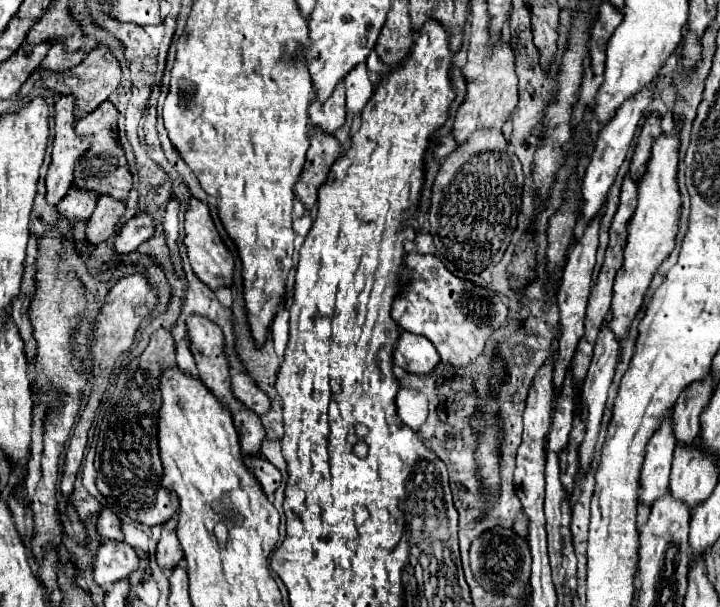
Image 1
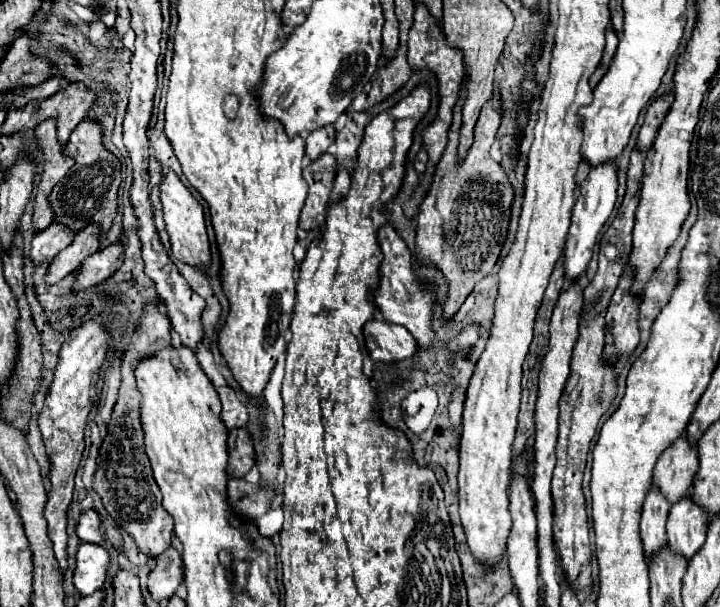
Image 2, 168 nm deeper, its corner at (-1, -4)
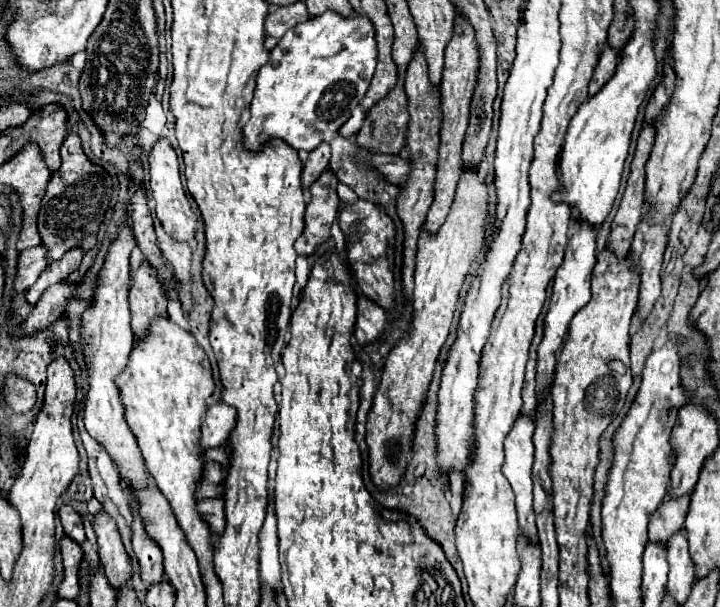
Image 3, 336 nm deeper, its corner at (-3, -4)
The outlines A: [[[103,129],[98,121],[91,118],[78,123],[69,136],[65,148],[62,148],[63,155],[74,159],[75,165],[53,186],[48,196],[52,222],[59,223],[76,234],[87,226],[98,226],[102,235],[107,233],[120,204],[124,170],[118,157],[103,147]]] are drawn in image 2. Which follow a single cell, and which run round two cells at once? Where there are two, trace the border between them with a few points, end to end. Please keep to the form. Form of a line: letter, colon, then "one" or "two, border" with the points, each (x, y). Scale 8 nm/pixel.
A: one

